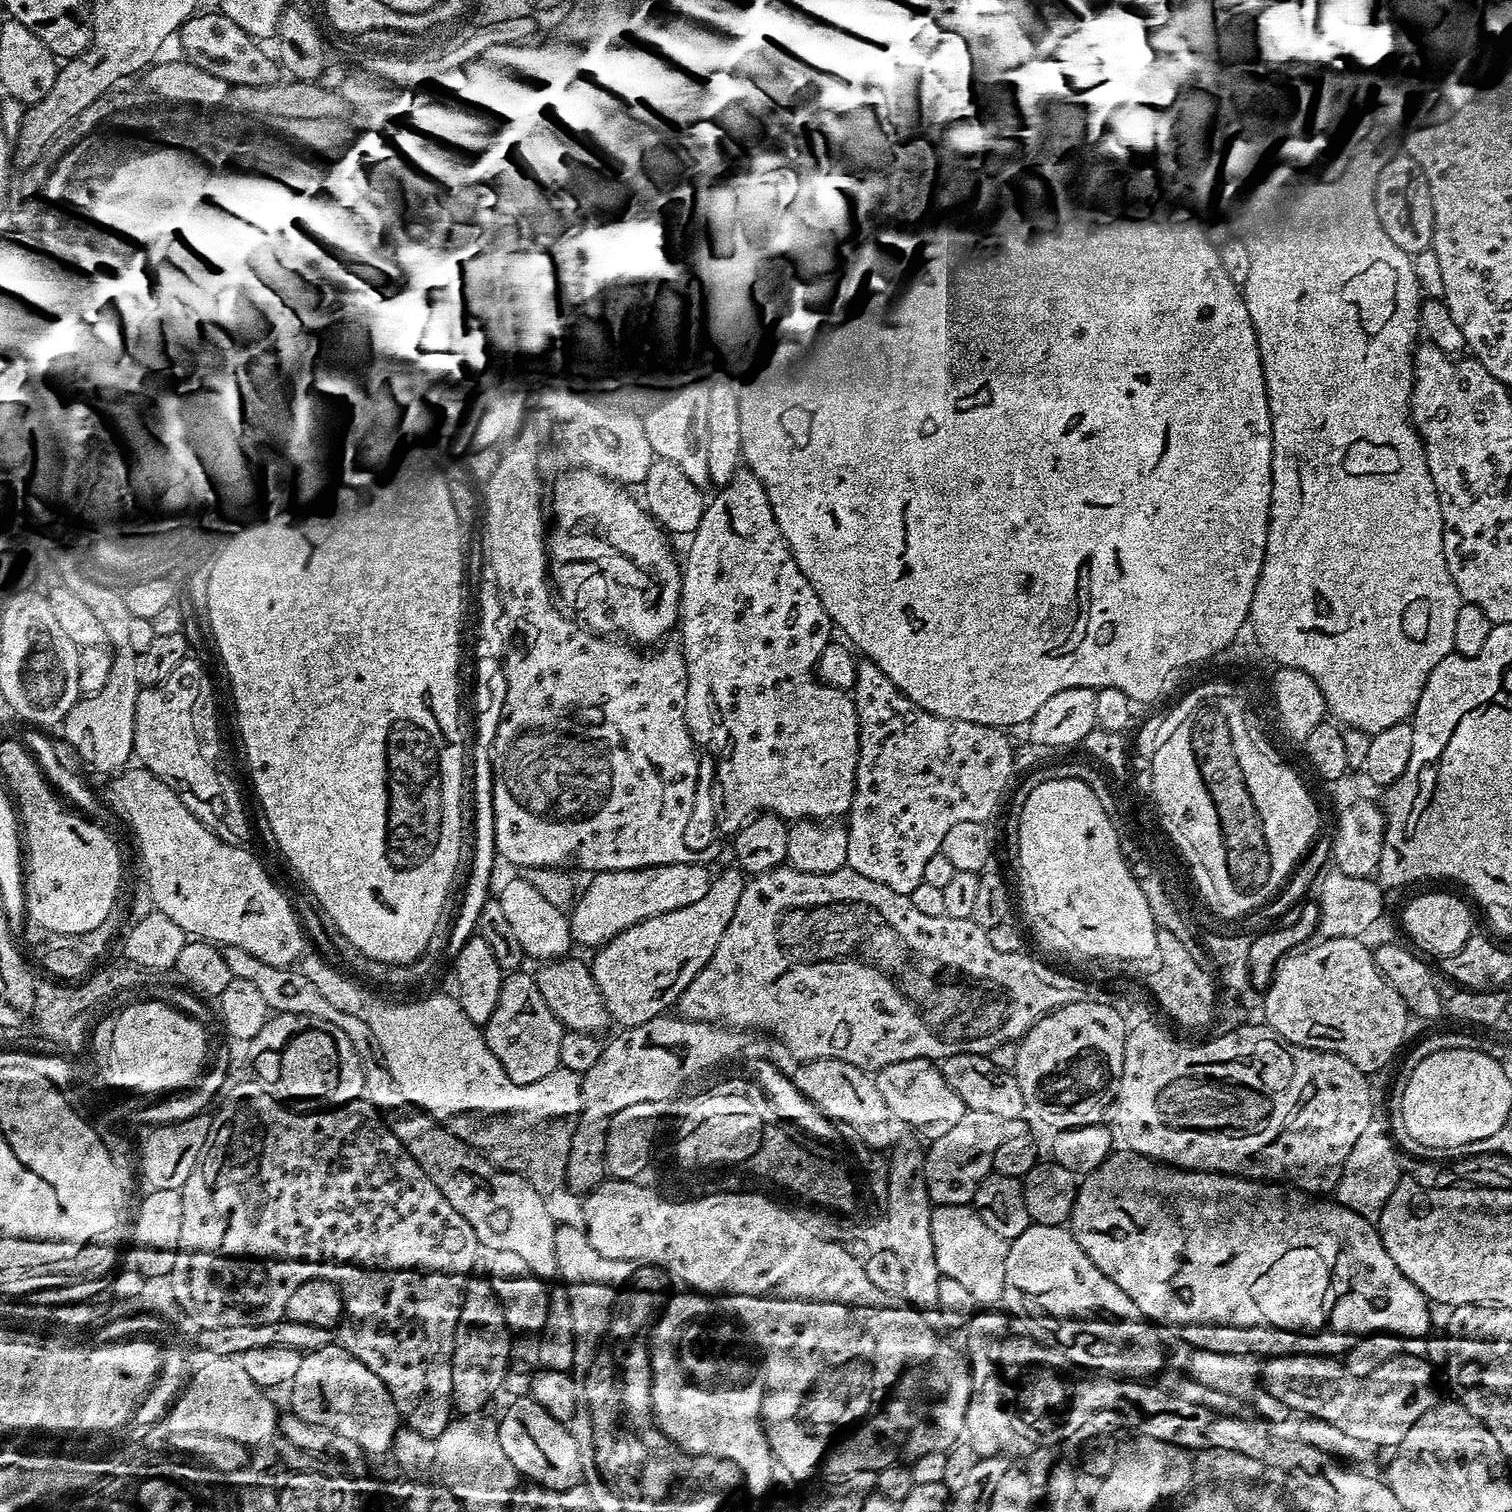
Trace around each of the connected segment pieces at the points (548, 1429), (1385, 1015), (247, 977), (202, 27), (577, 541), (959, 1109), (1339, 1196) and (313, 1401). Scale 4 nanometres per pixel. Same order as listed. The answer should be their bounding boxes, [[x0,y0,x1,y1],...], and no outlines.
[[498,1395,584,1494],[1264,936,1410,1074],[222,946,369,1046],[178,10,278,87],[547,470,682,645],[874,1058,966,1141],[1334,1123,1401,1222],[290,1346,402,1454]]

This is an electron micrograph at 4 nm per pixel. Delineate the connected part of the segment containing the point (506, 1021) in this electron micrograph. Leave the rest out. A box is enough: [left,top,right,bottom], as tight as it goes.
[482,971,566,1084]

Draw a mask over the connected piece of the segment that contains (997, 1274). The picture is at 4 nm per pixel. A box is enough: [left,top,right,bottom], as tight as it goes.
[934,1204,1009,1305]

